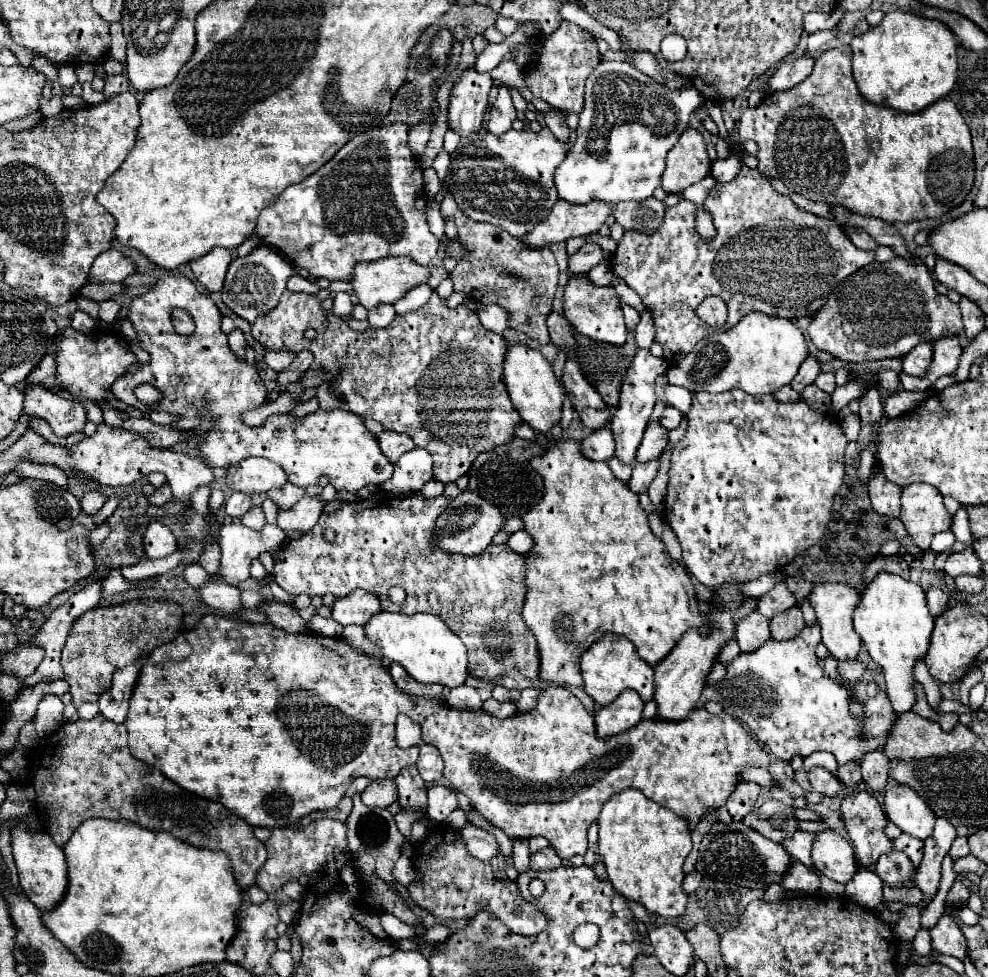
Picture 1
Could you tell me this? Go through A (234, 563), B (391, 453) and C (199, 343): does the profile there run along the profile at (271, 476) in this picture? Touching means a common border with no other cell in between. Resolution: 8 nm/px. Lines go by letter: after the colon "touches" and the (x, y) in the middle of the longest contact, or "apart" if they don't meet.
A: apart
B: apart
C: touches (263, 458)

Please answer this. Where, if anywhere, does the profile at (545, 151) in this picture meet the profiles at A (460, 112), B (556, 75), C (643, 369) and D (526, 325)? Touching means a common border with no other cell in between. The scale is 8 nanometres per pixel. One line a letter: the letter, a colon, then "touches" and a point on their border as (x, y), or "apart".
A: touches (469, 135)
B: apart
C: apart
D: touches (474, 219)

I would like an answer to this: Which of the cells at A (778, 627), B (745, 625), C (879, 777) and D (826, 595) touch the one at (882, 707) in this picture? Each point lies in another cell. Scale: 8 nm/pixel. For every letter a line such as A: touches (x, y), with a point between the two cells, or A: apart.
A: touches (786, 639)
B: touches (757, 648)
C: touches (869, 751)
D: touches (820, 630)

